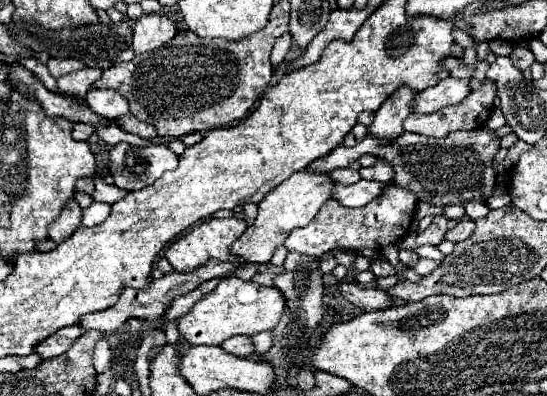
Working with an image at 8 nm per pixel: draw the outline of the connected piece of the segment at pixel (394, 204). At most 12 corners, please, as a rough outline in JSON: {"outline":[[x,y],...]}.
{"outline":[[394,184],[362,208],[328,200],[284,246],[384,254],[410,232],[416,196]]}

